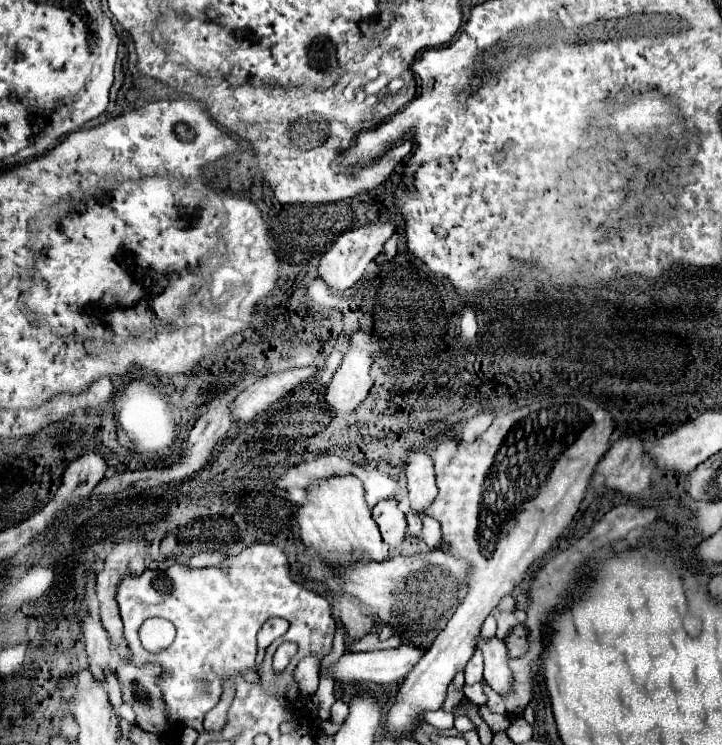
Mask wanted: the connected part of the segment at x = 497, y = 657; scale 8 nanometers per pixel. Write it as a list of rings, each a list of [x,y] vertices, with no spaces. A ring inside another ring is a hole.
[[[479,638],[477,648],[483,652],[485,658],[485,682],[497,692],[497,694],[507,694],[513,684],[511,668],[507,664],[507,646],[499,642],[497,638],[491,638],[487,644]]]

